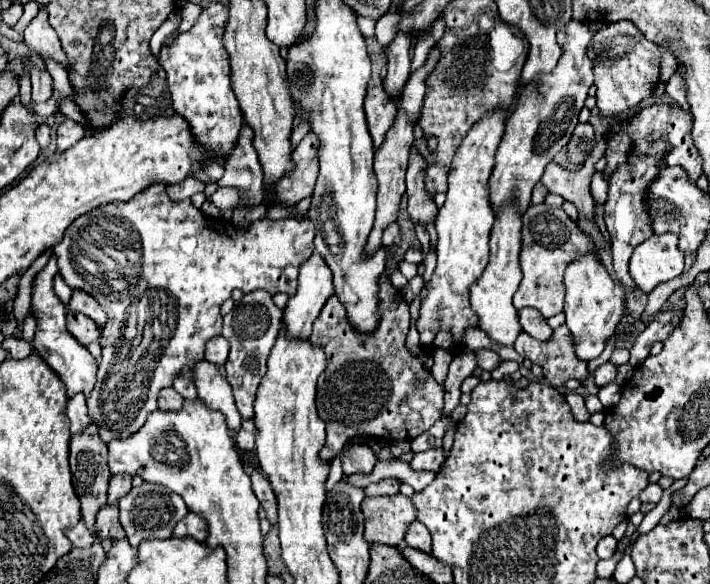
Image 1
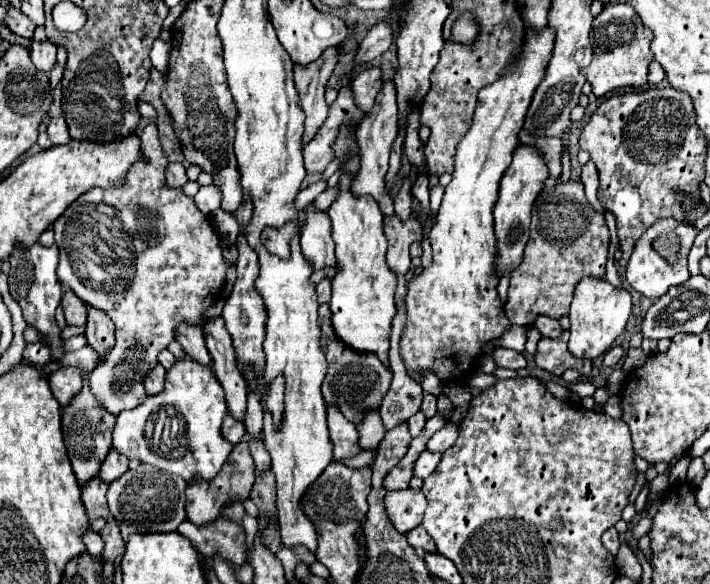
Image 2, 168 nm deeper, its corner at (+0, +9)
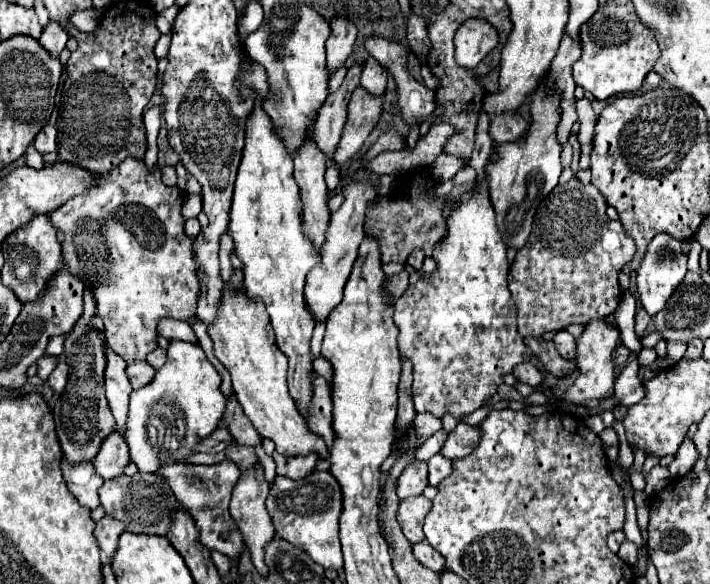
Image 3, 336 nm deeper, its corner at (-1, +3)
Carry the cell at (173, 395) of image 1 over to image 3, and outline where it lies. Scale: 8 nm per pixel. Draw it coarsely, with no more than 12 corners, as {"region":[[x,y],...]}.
{"region":[[146,361],[130,363],[126,375],[132,389],[146,387],[156,369]]}

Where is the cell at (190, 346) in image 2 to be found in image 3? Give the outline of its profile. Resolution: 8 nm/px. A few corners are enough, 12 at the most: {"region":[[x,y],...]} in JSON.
{"region":[[160,319],[158,335],[198,345],[186,321]]}

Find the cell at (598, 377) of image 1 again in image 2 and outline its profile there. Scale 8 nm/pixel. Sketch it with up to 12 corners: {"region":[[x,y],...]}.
{"region":[[613,345],[603,359],[605,367],[615,367],[623,357],[623,347]]}

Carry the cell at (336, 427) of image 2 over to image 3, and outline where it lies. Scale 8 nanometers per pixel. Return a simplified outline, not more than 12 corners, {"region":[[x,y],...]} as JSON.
{"region":[[314,375],[308,427],[328,449],[332,429],[332,395],[328,383]]}

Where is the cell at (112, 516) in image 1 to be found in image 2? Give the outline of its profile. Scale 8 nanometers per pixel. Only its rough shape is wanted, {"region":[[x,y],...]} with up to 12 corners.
{"region":[[91,477],[81,487],[89,521],[109,519],[107,483]]}

